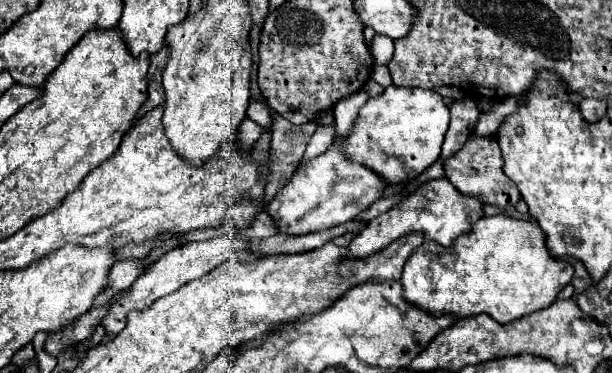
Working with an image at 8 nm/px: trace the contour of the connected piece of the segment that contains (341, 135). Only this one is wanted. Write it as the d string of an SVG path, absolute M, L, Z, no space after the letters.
M358 91L350 95L348 99L342 99L334 107L336 117L336 139L332 147L310 161L304 161L294 177L276 193L276 197L266 205L268 215L276 223L278 233L284 235L306 235L312 231L322 231L328 227L336 227L340 223L352 221L358 213L366 211L374 201L382 197L382 191L386 189L386 183L382 177L366 169L364 165L358 165L344 157L342 143L346 139L346 133L354 125L354 119L358 117L358 109L368 101L366 91Z

